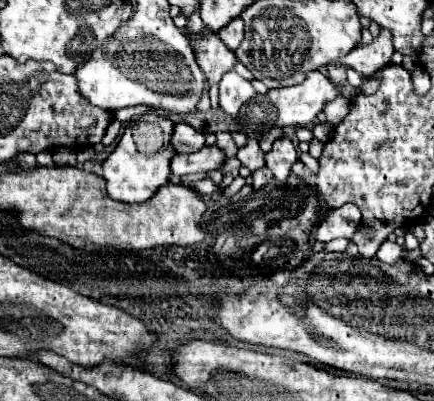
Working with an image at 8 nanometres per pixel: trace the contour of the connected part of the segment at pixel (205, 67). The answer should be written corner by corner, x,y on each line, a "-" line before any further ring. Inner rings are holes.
202,33
200,39
192,39
190,41
196,53
196,61
200,65
200,69
204,71
206,79
210,81
210,85
216,85
224,73
228,71
236,71
240,75
244,75
248,81
252,81
252,73
236,59
234,51
230,51
218,35
214,33

